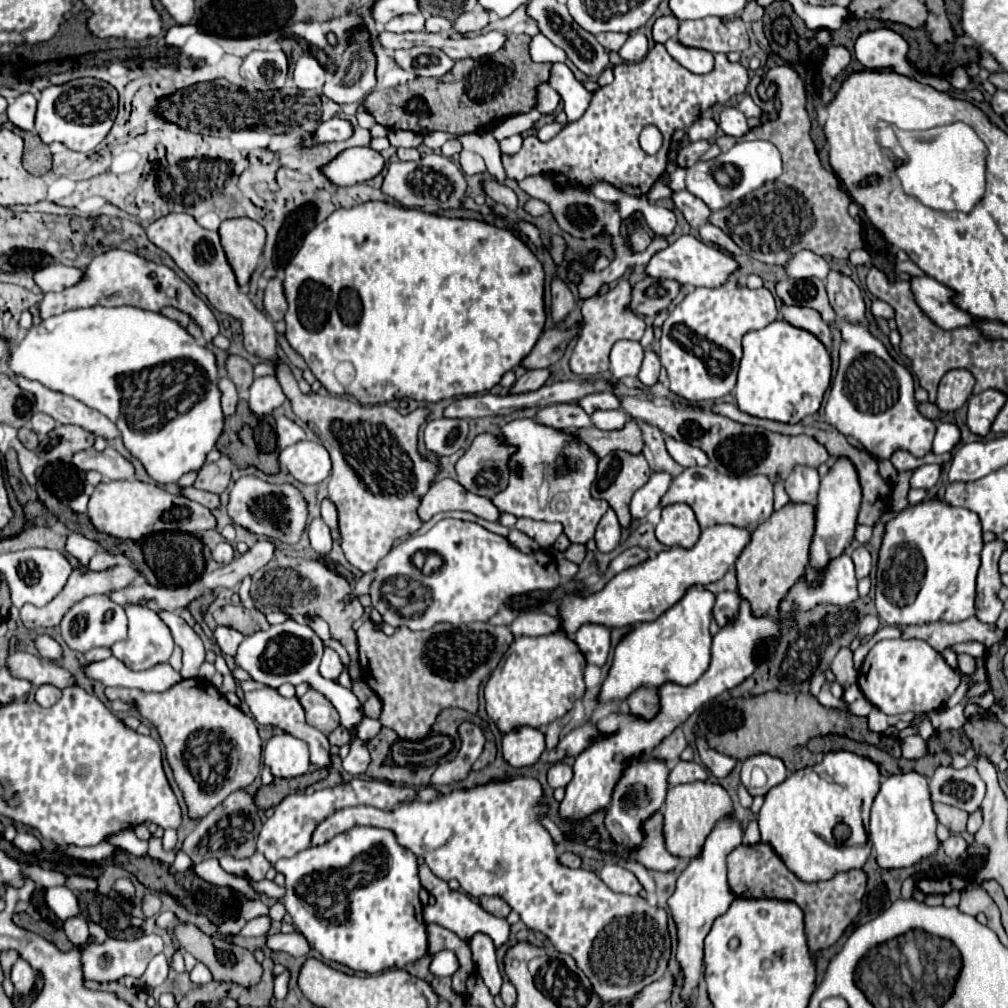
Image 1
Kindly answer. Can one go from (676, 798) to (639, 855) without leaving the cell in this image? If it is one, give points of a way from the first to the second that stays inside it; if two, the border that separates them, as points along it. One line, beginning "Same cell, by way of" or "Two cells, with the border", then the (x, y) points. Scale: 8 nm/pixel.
Two cells, with the border (661, 811), (662, 816), (664, 817), (664, 834), (667, 849), (669, 850), (670, 854), (677, 855), (678, 858), (681, 858), (683, 860), (683, 862)

